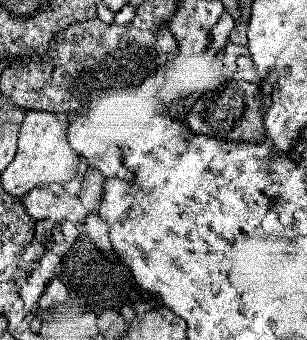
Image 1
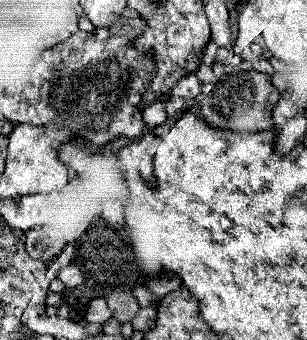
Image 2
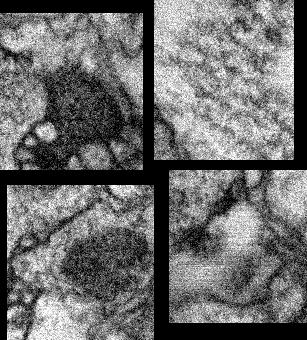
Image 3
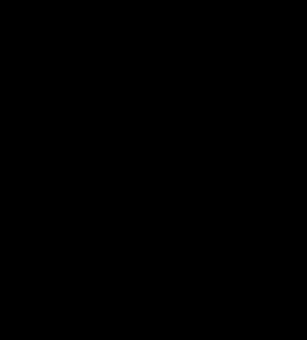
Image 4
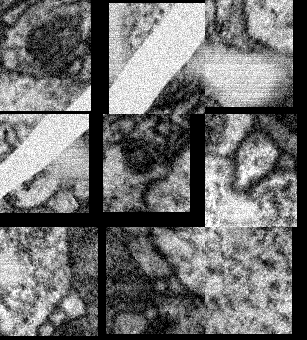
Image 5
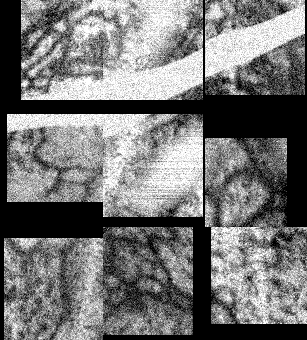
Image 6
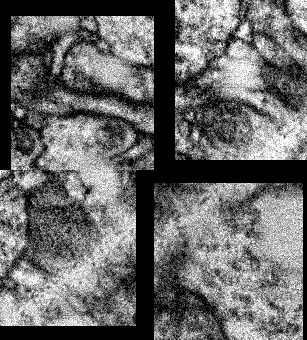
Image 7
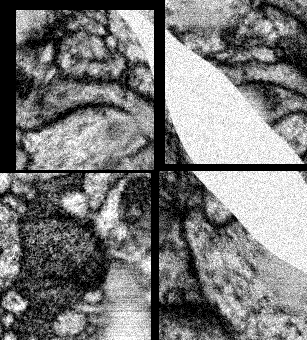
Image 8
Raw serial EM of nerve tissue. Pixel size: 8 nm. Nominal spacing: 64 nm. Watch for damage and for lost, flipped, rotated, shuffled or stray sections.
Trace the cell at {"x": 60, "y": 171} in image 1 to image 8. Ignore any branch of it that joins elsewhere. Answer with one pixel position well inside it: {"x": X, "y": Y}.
{"x": 73, "y": 147}

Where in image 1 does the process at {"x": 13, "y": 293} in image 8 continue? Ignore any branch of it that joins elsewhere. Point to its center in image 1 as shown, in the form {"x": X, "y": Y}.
{"x": 57, "y": 291}

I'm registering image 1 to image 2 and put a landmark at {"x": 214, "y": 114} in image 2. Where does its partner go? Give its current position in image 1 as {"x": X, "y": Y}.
{"x": 201, "y": 128}

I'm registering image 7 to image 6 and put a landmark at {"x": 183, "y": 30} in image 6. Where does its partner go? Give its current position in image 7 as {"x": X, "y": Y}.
{"x": 203, "y": 67}

